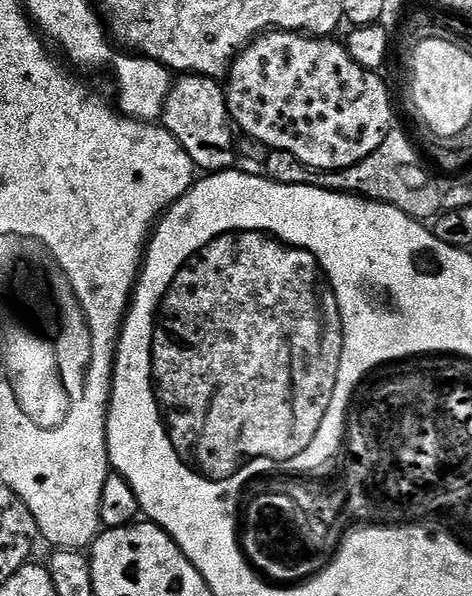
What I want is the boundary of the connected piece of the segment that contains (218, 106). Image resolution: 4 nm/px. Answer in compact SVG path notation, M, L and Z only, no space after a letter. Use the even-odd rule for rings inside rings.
M197 73L177 76L164 104L162 124L182 143L192 164L205 174L222 173L233 168L236 149L232 146L234 125L228 115L228 95L217 78L203 77Z

